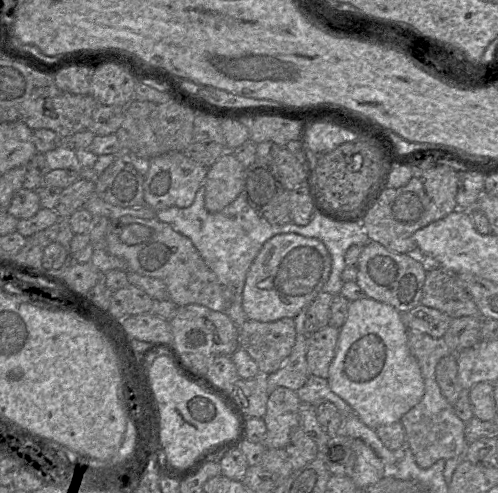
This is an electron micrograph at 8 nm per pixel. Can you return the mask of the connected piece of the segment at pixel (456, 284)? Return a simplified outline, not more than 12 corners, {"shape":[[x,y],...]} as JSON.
{"shape":[[428,268],[420,305],[452,319],[479,315],[457,274]]}

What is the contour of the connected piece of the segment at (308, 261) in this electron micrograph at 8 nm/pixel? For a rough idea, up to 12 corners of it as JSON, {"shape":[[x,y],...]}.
{"shape":[[271,237],[246,275],[246,318],[295,318],[322,291],[319,239]]}

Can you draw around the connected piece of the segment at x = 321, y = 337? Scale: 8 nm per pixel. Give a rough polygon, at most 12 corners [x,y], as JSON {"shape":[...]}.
{"shape":[[339,328],[308,336],[310,374],[327,379]]}

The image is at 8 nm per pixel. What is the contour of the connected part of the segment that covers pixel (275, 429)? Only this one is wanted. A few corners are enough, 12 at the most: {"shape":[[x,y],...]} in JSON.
{"shape":[[295,390],[270,391],[263,417],[267,449],[286,447],[299,427]]}

